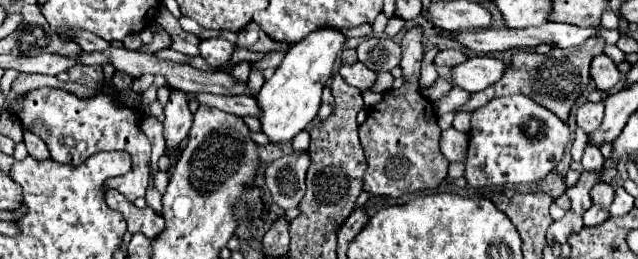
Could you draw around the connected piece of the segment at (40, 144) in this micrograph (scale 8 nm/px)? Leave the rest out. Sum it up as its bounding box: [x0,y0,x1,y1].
[23,131,49,161]

